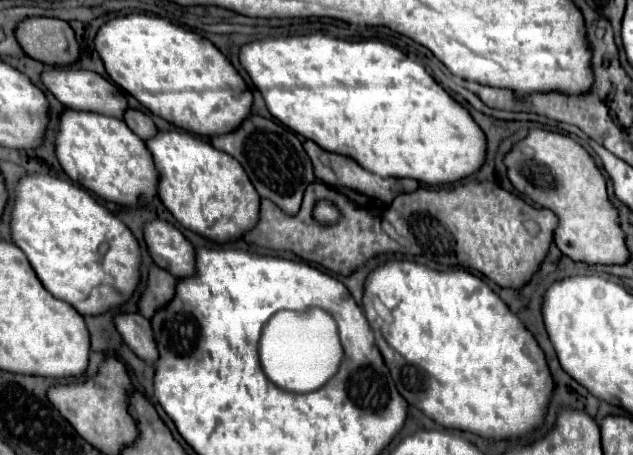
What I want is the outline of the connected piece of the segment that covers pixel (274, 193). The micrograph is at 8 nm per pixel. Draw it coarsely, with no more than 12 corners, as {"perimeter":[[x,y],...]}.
{"perimeter":[[250,114],[212,136],[262,198],[300,210],[314,182],[300,138]]}

